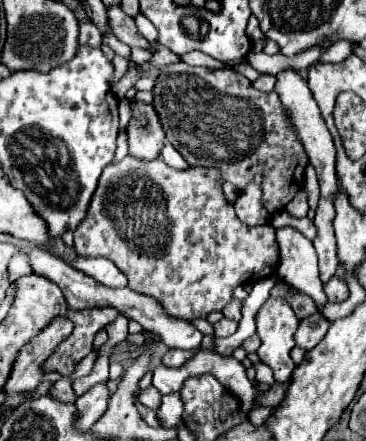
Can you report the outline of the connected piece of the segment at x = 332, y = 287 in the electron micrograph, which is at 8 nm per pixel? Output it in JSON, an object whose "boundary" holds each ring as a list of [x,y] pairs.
{"boundary":[[[334,275],[326,285],[324,285],[324,291],[328,295],[328,301],[336,303],[336,301],[346,301],[348,297],[348,285],[338,277]]]}

